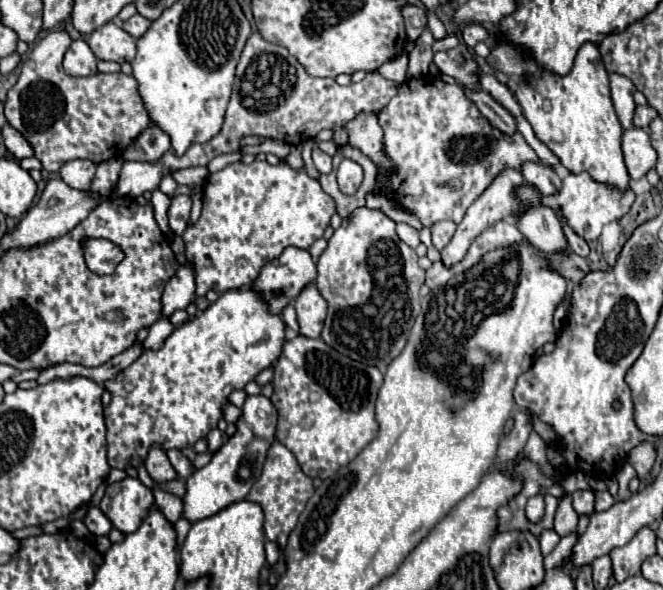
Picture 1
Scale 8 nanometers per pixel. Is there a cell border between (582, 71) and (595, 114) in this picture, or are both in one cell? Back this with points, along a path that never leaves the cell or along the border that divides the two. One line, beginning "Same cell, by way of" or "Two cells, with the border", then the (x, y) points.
Same cell, by way of (591, 92)

